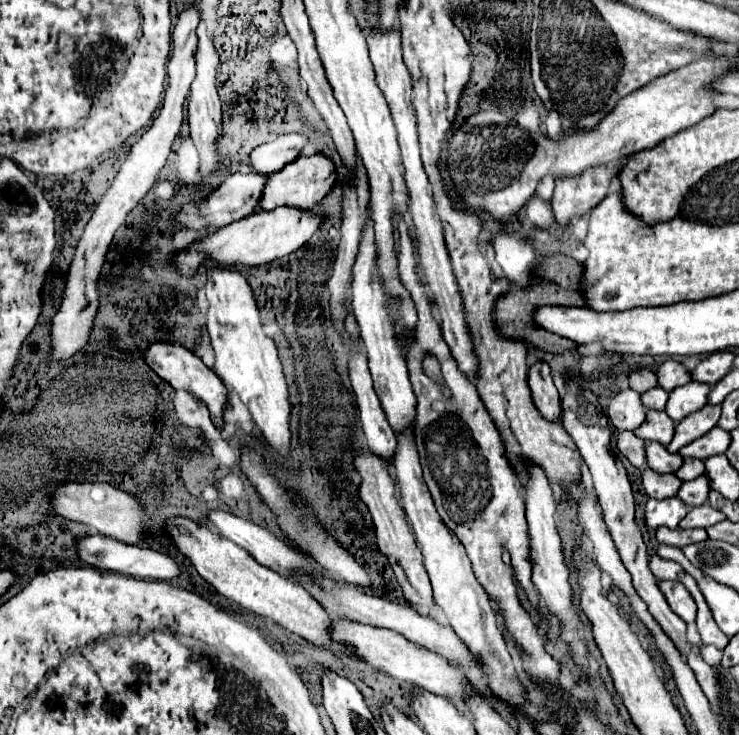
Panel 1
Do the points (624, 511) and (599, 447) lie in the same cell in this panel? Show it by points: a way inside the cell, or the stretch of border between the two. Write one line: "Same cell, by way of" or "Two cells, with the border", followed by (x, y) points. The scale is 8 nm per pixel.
Same cell, by way of (603, 479)

